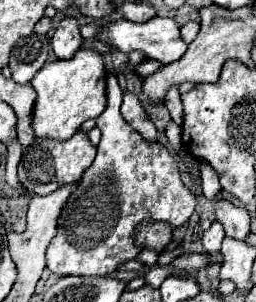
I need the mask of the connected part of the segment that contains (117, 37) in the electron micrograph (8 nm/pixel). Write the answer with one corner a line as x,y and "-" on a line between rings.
155,17
151,19
149,23
133,23
133,21
127,21
127,19
121,19
121,21
115,21
111,25
107,25
105,29
97,29
95,25
83,25
81,27
81,35
85,39
89,37
101,37
105,39
109,45
113,45
115,49
123,51
123,53
131,53
131,51
141,51
145,53
147,57
167,65
167,63
173,63
177,59
181,59
187,51
187,43
181,39
179,35
179,25
173,21
173,19
163,19
163,17

